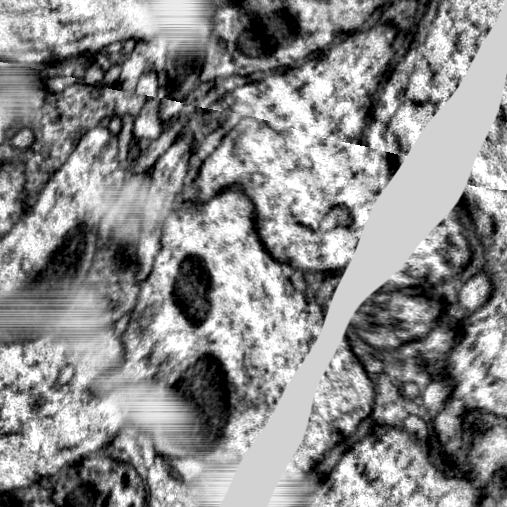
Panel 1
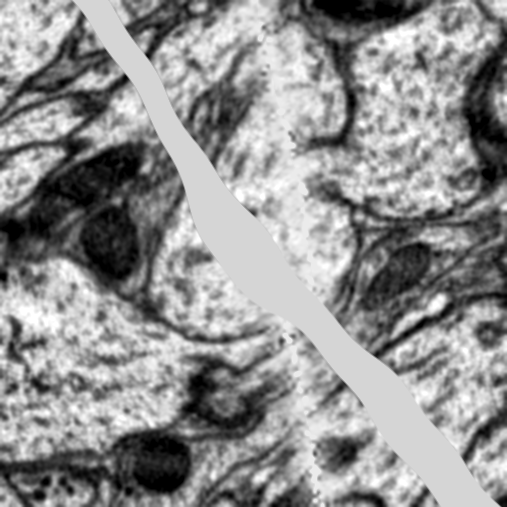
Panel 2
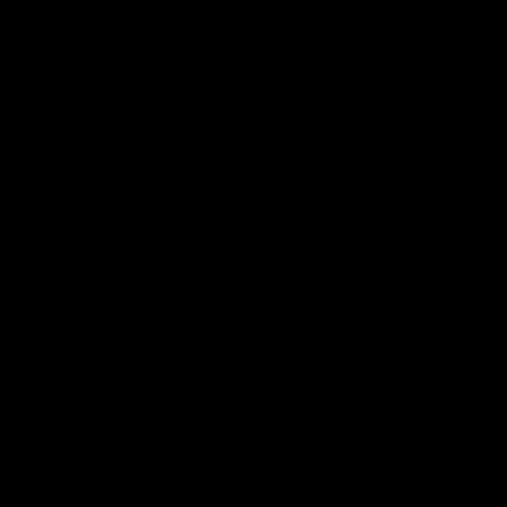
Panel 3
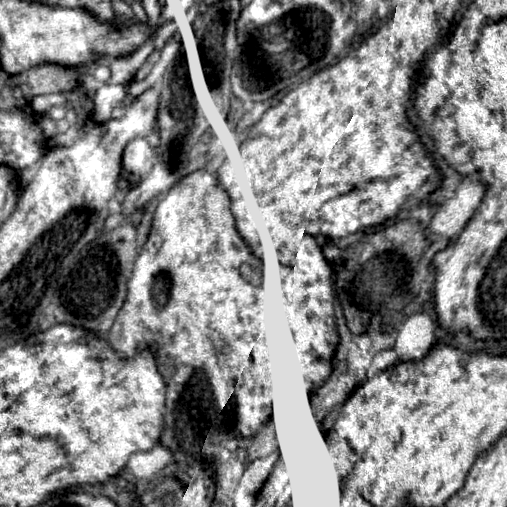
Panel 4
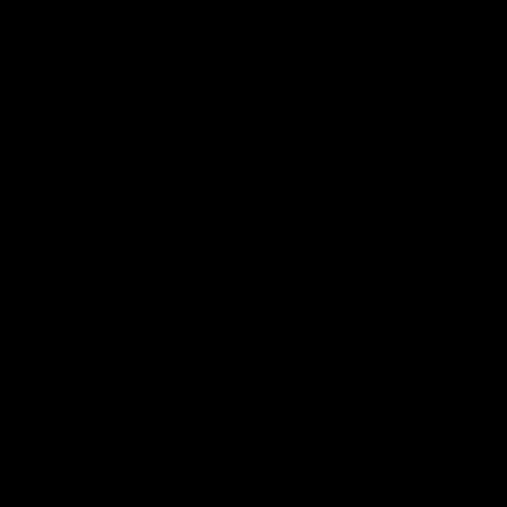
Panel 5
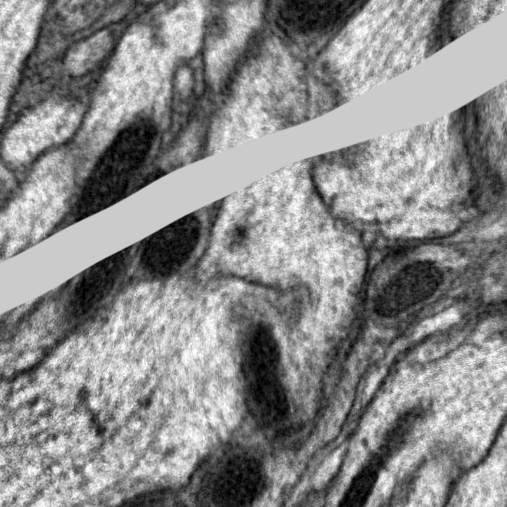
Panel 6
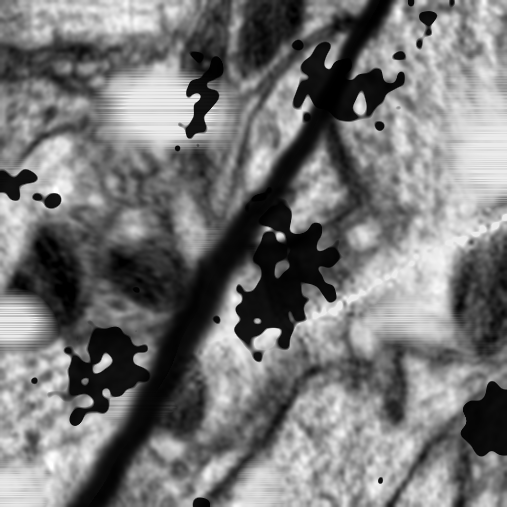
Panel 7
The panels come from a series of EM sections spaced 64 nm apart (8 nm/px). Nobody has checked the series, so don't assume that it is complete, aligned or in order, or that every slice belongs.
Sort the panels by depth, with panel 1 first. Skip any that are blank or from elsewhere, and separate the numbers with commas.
1, 7, 4, 6, 2

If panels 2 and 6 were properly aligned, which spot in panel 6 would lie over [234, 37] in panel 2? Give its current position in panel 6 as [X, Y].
[200, 17]

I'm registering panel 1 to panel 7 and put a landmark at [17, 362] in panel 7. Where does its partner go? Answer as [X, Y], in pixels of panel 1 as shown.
[8, 353]

